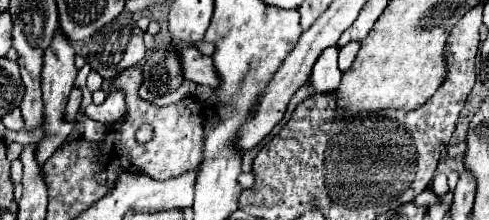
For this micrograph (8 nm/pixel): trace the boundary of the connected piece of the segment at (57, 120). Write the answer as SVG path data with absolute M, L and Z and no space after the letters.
M60 27L54 31L52 43L50 43L50 47L44 51L42 61L44 61L44 63L42 63L40 79L42 79L42 100L44 103L44 115L46 115L46 121L44 121L46 139L40 141L38 147L36 147L36 159L38 159L40 165L64 143L74 128L74 125L68 125L64 120L64 113L70 89L72 89L72 85L74 85L74 81L76 81L76 75L78 75L78 69L76 69L76 65L74 65L74 47L72 47L70 39L66 39L66 35L62 33Z

